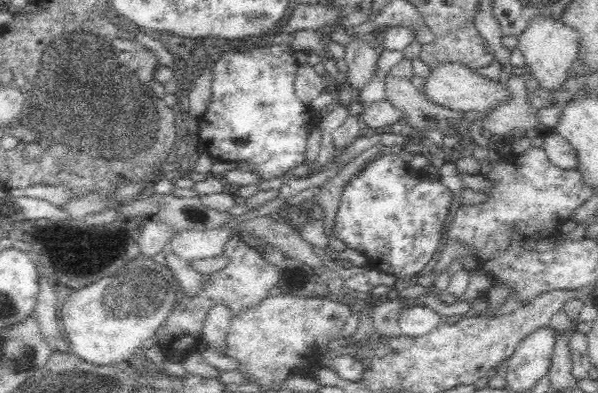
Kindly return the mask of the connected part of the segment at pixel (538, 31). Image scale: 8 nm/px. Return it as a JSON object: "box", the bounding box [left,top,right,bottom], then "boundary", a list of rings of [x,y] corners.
{"box":[518,19,578,91],"boundary":[[[536,19],[520,37],[518,49],[524,55],[526,67],[532,69],[532,85],[544,91],[558,91],[568,79],[572,63],[578,59],[578,35],[564,23],[554,23],[548,19]]]}

